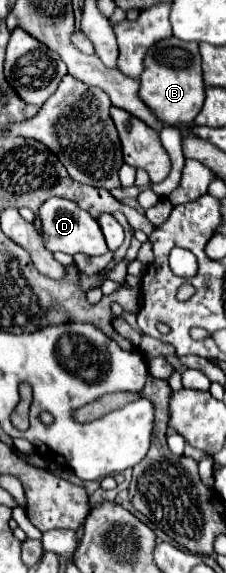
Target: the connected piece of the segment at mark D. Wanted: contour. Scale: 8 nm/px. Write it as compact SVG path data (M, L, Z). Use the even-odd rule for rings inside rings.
M52 197L48 199L42 207L40 207L40 219L42 219L42 239L48 251L56 253L84 253L84 255L104 255L108 251L102 229L98 225L98 221L94 217L90 217L90 213L86 213L84 209L80 209L78 205L74 205L68 199L58 199Z

